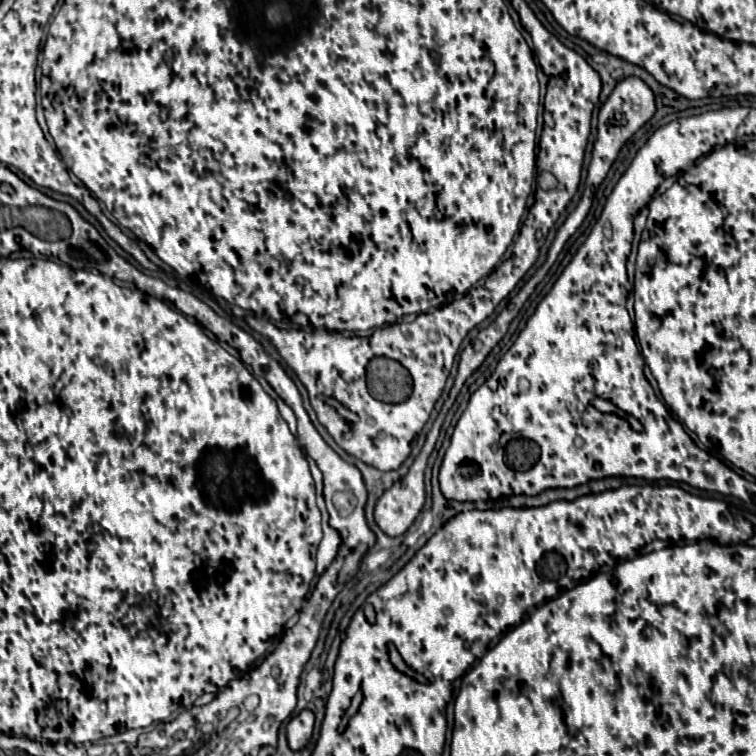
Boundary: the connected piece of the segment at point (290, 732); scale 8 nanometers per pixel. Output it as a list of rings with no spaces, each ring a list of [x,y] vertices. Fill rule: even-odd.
[[[301,710],[297,716],[293,716],[287,724],[287,740],[291,750],[301,750],[313,732],[313,712],[311,710]]]

